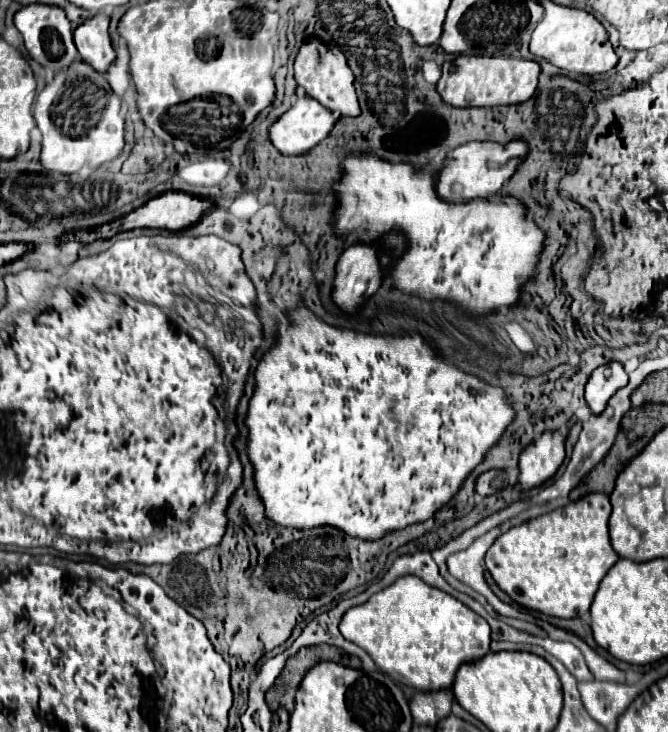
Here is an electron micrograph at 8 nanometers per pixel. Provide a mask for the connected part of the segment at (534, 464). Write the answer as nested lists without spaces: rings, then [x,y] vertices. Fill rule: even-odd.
[[[544,432],[528,444],[520,454],[520,476],[522,490],[530,490],[546,482],[556,474],[564,460],[564,436],[560,432]]]

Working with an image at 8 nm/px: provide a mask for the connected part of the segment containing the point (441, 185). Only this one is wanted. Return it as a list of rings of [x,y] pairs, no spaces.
[[[510,140],[508,144],[496,142],[468,142],[456,150],[452,150],[442,162],[436,192],[448,202],[468,202],[476,196],[488,198],[496,196],[502,186],[508,184],[510,176],[516,172],[520,164],[524,164],[524,156],[528,156],[530,148],[524,140]]]

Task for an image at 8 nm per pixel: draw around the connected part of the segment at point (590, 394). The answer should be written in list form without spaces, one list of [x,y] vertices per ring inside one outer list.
[[[620,362],[602,364],[592,372],[586,384],[586,402],[594,414],[600,414],[606,408],[608,398],[628,382],[628,374]]]

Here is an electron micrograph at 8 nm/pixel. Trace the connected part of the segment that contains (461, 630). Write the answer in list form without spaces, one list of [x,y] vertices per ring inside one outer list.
[[[400,576],[400,580],[394,580],[382,592],[370,596],[368,602],[350,608],[342,616],[340,632],[364,648],[382,672],[390,674],[396,682],[416,690],[442,690],[452,686],[460,664],[478,660],[490,652],[490,624],[450,594],[440,592],[438,588],[428,588],[424,580],[416,580],[414,576]]]

